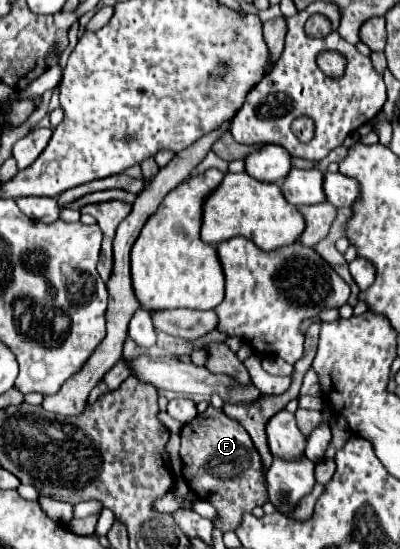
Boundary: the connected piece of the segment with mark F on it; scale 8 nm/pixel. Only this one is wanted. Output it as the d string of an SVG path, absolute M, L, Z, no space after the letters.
M208 407L194 421L184 425L180 435L184 479L200 499L210 501L216 507L220 515L220 521L216 523L218 529L236 529L242 511L252 511L256 505L264 505L268 501L268 483L262 457L246 429L236 419L230 419L222 409Z

